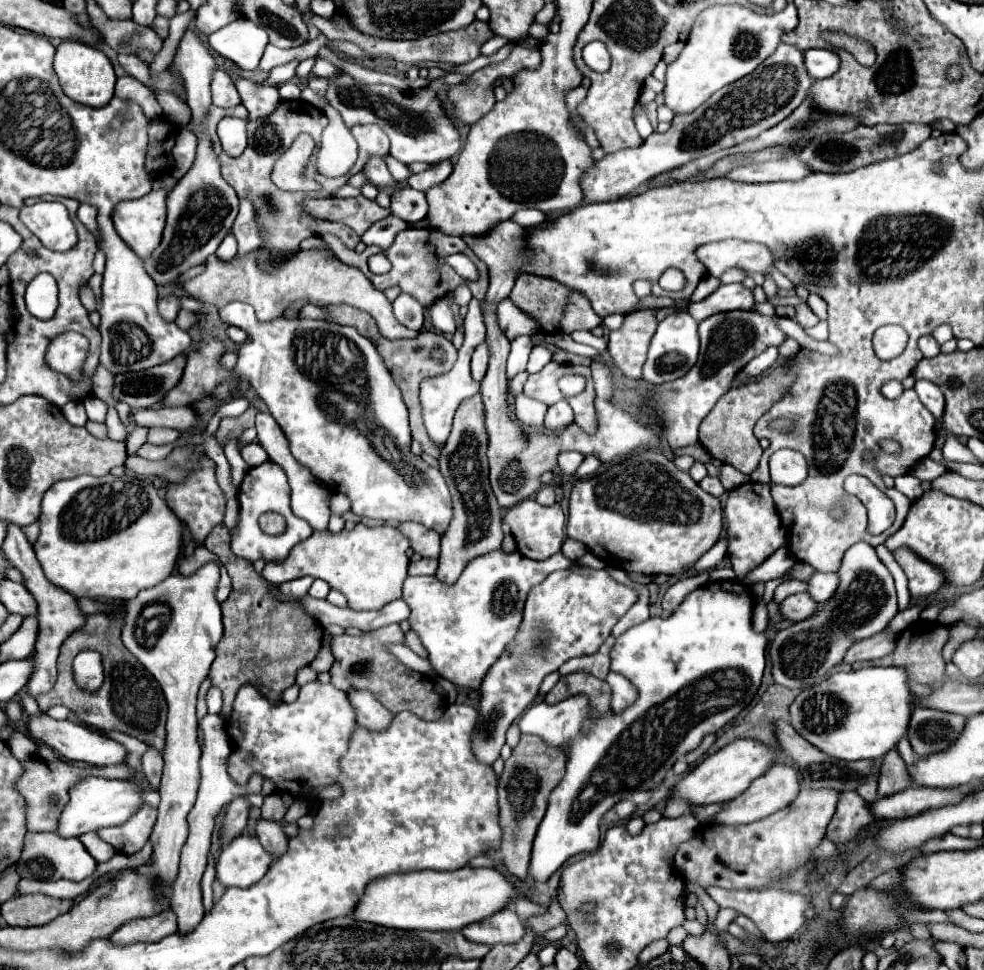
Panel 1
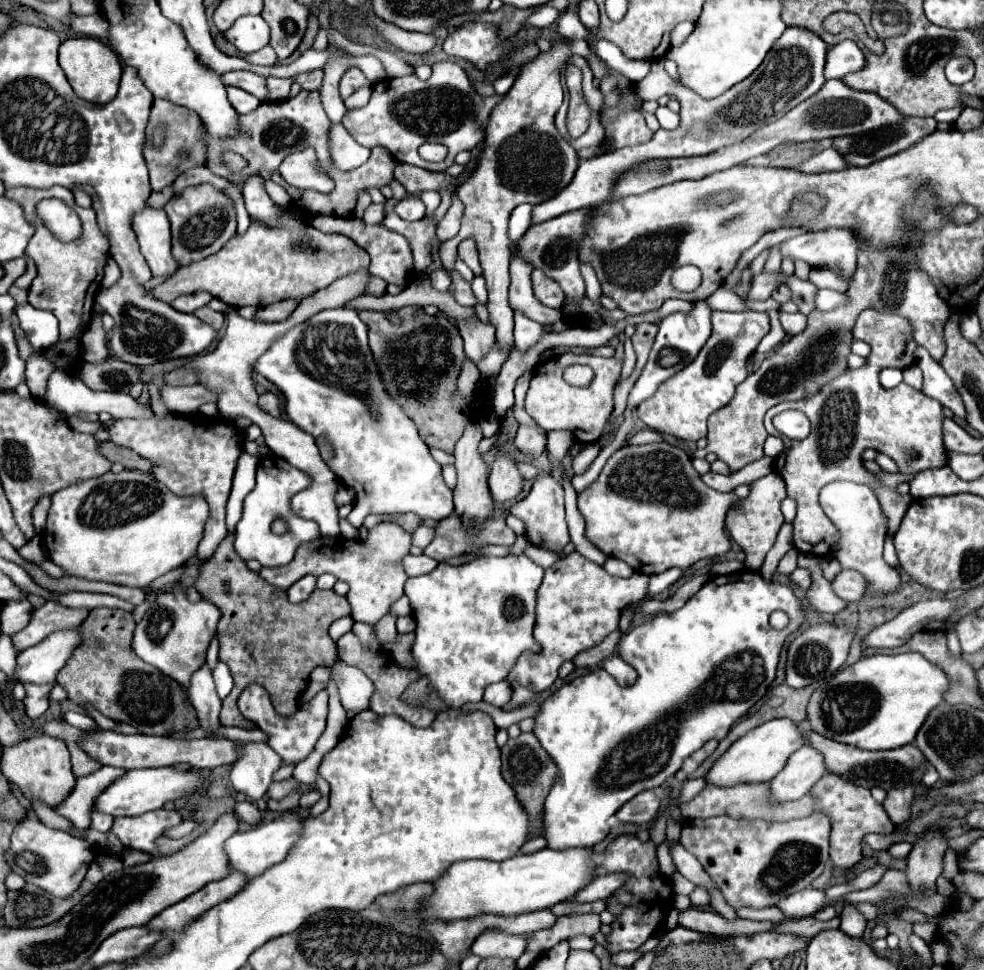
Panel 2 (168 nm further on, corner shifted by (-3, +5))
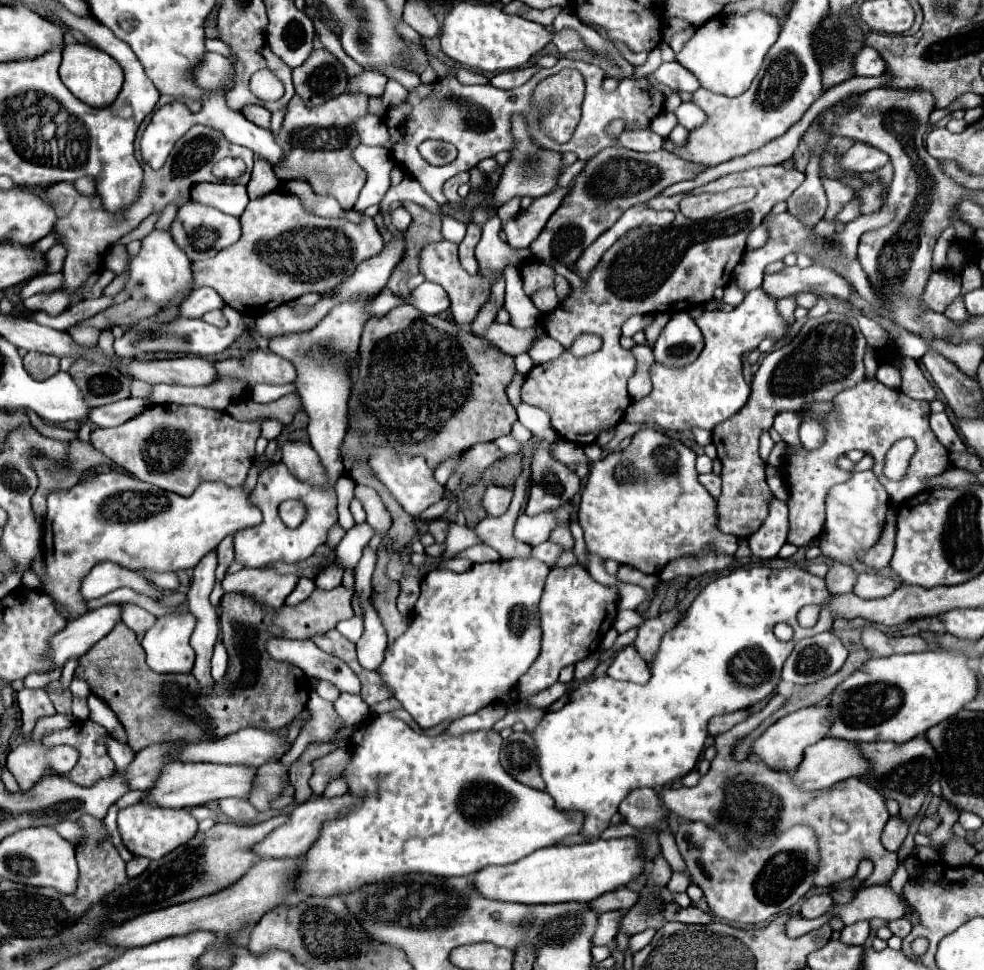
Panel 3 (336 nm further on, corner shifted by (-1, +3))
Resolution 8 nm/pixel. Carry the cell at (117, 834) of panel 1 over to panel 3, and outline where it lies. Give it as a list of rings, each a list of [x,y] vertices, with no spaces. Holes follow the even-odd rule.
[[[135,802],[135,804],[119,810],[117,828],[119,828],[119,836],[121,836],[123,846],[133,856],[159,860],[195,836],[197,820],[191,816],[191,812],[187,808],[161,810],[161,806],[141,806],[141,802]]]

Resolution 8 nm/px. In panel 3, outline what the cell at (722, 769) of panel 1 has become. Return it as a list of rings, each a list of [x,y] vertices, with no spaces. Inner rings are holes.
[[[807,706],[801,708],[793,714],[787,714],[785,718],[781,718],[779,722],[775,722],[773,726],[767,728],[767,732],[755,740],[753,744],[753,752],[773,770],[785,770],[785,772],[793,772],[803,758],[803,752],[807,746],[819,742],[821,738],[825,738],[829,732],[829,708],[827,706]]]

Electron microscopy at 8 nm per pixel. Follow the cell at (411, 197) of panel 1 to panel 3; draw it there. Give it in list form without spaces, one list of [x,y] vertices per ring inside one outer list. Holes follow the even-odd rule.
[[[397,208],[397,210],[393,210],[393,214],[391,214],[391,222],[393,222],[393,226],[397,228],[397,230],[407,230],[409,228],[409,224],[411,224],[411,214],[405,210],[405,208]]]

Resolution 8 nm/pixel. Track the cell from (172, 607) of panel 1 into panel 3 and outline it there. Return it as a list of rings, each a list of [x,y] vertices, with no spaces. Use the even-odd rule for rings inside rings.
[[[167,614],[143,636],[143,650],[147,652],[147,664],[155,672],[191,672],[195,652],[189,646],[189,638],[195,628],[193,614]]]

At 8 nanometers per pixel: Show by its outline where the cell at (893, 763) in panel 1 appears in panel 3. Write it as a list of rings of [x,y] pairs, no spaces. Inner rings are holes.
[[[897,816],[897,818],[889,818],[889,822],[885,824],[881,842],[889,852],[897,852],[905,836],[907,836],[907,824]]]

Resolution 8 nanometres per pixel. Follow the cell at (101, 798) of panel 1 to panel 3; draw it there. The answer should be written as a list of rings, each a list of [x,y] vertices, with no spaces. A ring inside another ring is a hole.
[[[173,762],[167,764],[151,788],[151,794],[143,800],[163,806],[163,808],[193,808],[207,804],[211,800],[219,798],[249,798],[253,790],[253,782],[257,778],[257,768],[251,766],[221,766],[221,764],[209,764],[209,762]]]

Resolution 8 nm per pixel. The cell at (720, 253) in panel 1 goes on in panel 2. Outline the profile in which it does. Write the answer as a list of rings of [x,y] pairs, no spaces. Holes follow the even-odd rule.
[[[825,230],[815,234],[799,234],[781,242],[779,252],[793,262],[803,260],[811,266],[833,264],[849,280],[857,268],[857,240],[851,230]]]

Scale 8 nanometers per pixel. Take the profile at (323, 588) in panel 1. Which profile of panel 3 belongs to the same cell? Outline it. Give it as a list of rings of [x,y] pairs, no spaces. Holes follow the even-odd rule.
[[[331,564],[327,566],[317,578],[315,578],[315,584],[319,588],[325,588],[325,590],[331,590],[331,588],[337,588],[343,580],[343,568],[337,566],[337,564]]]

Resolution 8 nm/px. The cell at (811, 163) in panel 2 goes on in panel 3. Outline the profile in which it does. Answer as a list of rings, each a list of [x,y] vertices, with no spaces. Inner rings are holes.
[[[855,142],[851,150],[847,150],[841,158],[841,166],[857,172],[875,172],[889,162],[889,156],[869,144]]]

